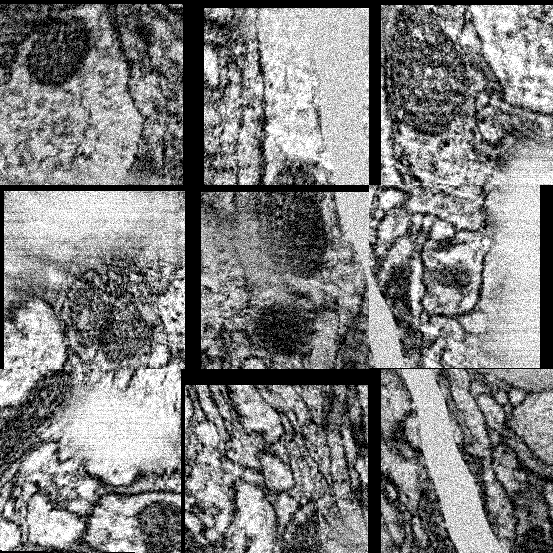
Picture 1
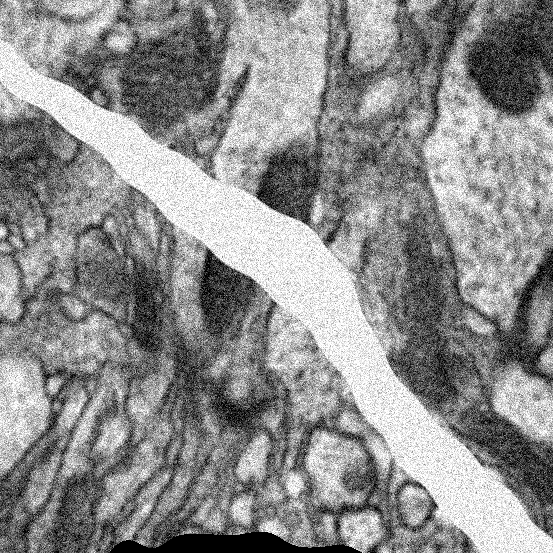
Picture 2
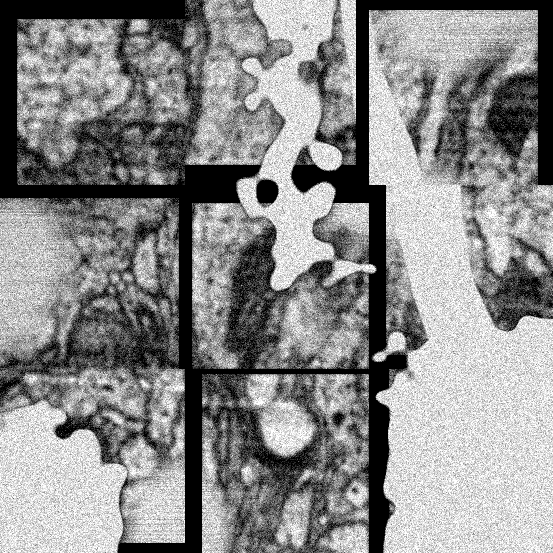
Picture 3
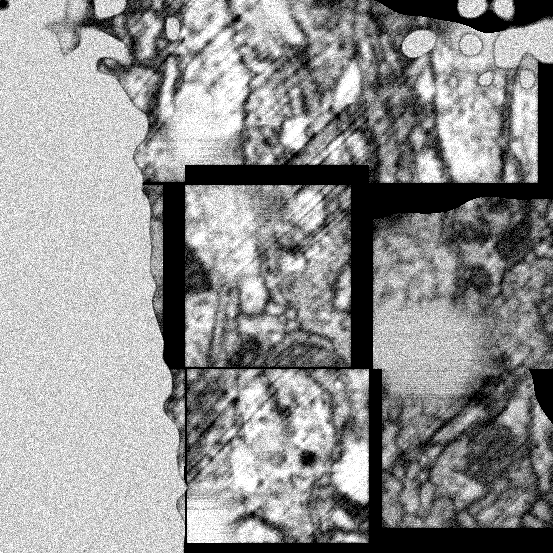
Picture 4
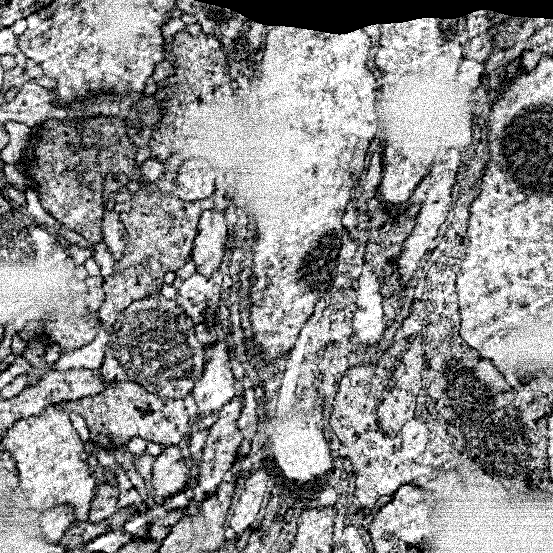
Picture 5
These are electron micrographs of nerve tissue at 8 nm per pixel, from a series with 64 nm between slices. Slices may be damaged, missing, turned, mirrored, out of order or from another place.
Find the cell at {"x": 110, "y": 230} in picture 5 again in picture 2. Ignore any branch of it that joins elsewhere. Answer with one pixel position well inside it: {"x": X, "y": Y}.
{"x": 33, "y": 225}

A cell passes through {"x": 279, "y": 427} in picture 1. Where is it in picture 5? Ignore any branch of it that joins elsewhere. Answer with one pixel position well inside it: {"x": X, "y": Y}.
{"x": 312, "y": 549}

